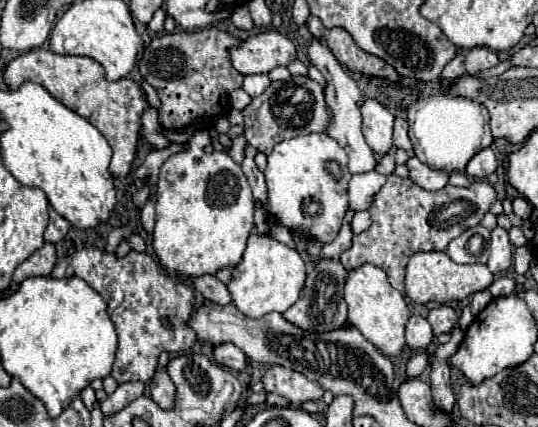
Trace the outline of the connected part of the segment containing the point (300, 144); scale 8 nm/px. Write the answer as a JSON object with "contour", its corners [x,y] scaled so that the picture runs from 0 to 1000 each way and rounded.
{"contour":[[[576,311],[517,335],[498,363],[498,391],[491,400],[498,471],[494,494],[502,508],[535,536],[554,536],[569,555],[615,569],[636,532],[636,513],[647,489],[647,363],[606,311]]]}

